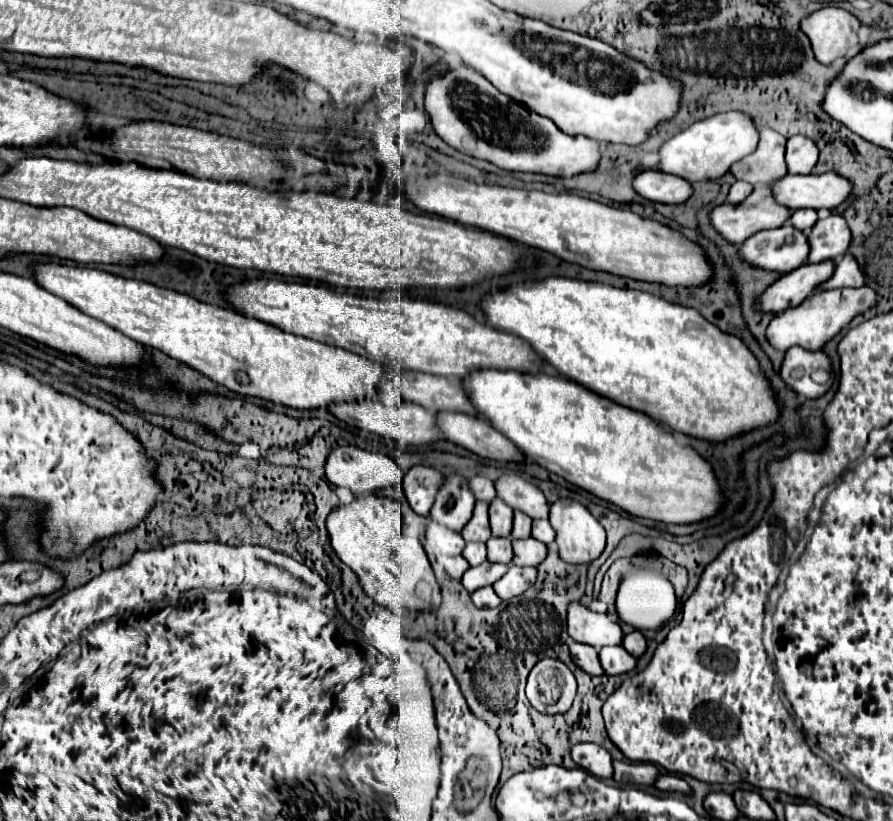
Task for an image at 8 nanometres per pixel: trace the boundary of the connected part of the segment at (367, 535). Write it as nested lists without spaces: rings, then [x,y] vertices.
[[[357,496],[355,502],[339,506],[333,510],[327,518],[327,530],[331,536],[331,546],[359,578],[359,584],[363,592],[381,608],[387,610],[399,610],[405,608],[409,612],[435,612],[441,604],[441,592],[439,584],[433,576],[431,564],[425,554],[419,552],[401,552],[397,550],[401,546],[401,530],[403,530],[403,514],[401,514],[401,504],[389,498],[377,498],[377,496]]]

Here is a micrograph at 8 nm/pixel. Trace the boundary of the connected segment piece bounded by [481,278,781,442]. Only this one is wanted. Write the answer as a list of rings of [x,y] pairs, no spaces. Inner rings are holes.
[[[547,278],[489,294],[481,302],[481,308],[487,324],[527,340],[561,374],[599,396],[649,414],[675,432],[709,442],[725,442],[755,428],[769,426],[781,416],[775,388],[765,378],[745,342],[739,336],[719,330],[697,310],[675,306],[647,292],[619,290],[607,284],[569,278]]]

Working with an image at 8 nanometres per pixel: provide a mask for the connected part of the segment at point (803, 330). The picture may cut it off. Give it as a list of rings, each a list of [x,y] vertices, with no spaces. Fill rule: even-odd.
[[[869,286],[863,288],[841,288],[841,290],[821,290],[809,296],[803,304],[777,314],[769,328],[767,338],[777,350],[789,350],[791,346],[801,346],[805,350],[821,350],[829,340],[833,340],[855,316],[877,304],[877,292]]]

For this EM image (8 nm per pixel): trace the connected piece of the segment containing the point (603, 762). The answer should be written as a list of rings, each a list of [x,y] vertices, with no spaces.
[[[587,742],[577,744],[577,746],[573,746],[571,756],[583,770],[587,770],[589,774],[593,774],[597,778],[605,780],[605,778],[613,776],[611,754],[597,744],[587,744]]]

